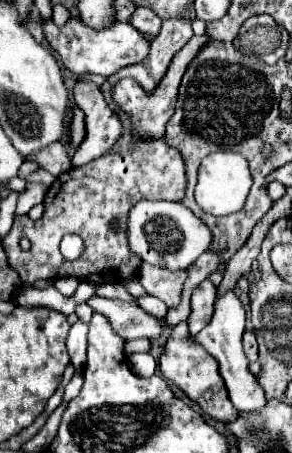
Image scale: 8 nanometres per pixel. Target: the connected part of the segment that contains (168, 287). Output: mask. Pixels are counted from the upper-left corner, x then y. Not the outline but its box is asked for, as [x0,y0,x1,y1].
[139,263,187,307]

